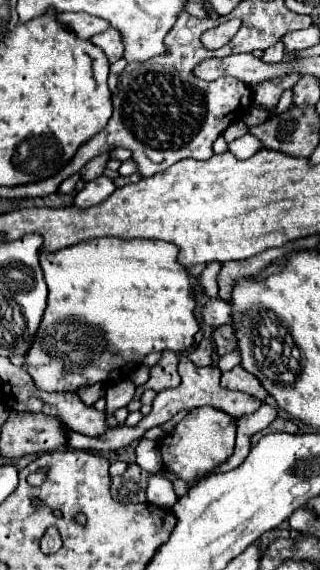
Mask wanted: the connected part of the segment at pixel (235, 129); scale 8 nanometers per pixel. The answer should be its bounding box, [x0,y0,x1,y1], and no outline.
[223,121,247,143]

